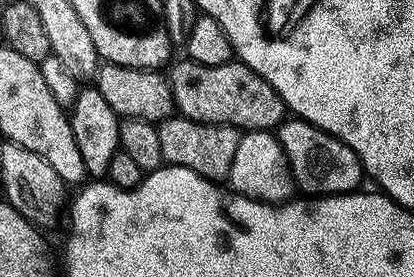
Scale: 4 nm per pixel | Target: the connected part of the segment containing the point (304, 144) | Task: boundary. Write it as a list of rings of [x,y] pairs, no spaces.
[[[291,116],[288,119],[288,122],[280,124],[279,130],[277,129],[277,137],[287,157],[287,167],[291,169],[291,175],[295,177],[295,185],[302,193],[304,190],[304,195],[330,196],[333,194],[349,194],[358,191],[362,187],[359,185],[365,182],[363,165],[357,156],[357,152],[353,152],[353,148],[349,148],[349,144],[345,144],[337,136],[333,136],[313,124],[309,124],[304,118]]]

